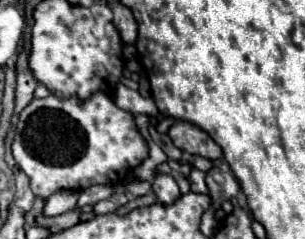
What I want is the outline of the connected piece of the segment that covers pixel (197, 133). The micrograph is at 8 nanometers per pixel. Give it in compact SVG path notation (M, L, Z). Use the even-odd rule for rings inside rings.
M175 122L169 128L169 136L173 140L173 144L187 152L187 154L197 154L197 156L205 156L209 160L217 160L223 156L221 146L217 146L207 132L203 132L201 128L197 128L191 122Z

